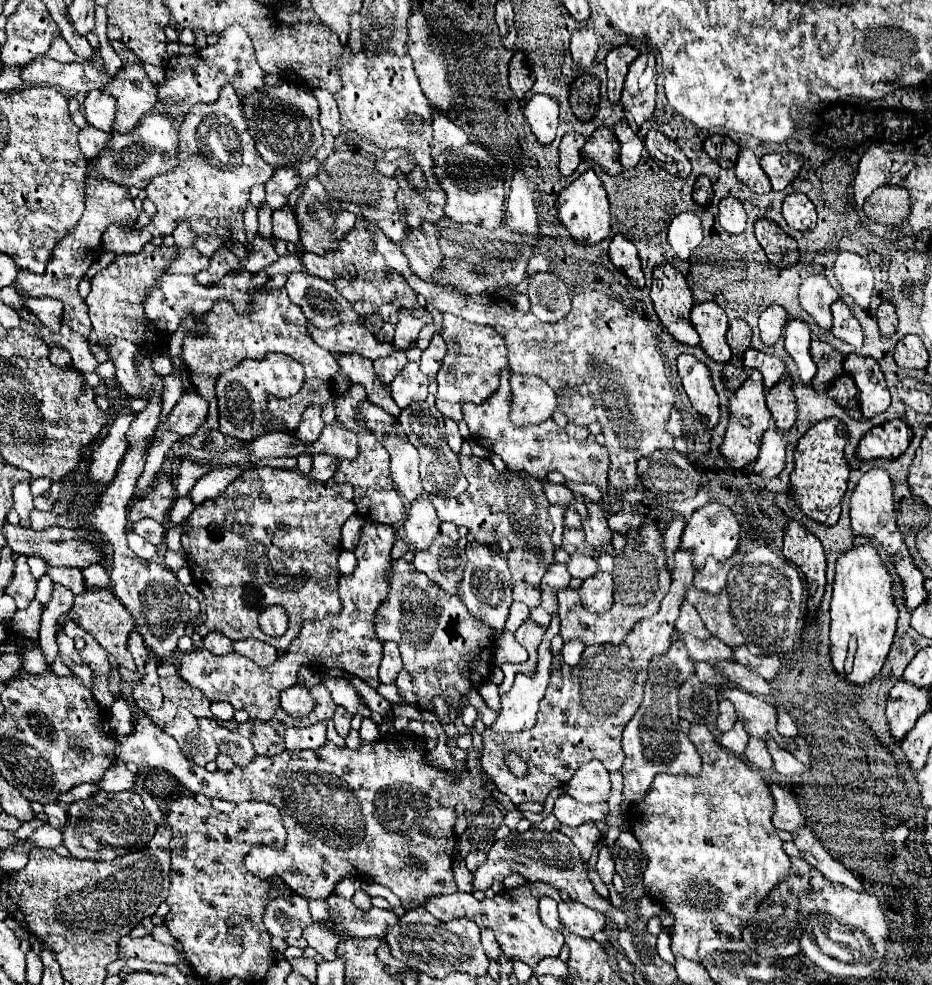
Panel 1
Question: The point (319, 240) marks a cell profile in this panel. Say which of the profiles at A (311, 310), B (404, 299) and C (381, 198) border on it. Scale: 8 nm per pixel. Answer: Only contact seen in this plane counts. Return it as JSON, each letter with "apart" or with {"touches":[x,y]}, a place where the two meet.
{"A":"apart","B":{"touches":[315,253]},"C":{"touches":[334,198]}}

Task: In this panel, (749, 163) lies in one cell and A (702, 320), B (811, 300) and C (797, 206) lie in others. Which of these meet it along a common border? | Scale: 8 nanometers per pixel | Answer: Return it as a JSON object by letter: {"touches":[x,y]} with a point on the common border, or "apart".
{"A":"apart","B":"apart","C":"apart"}

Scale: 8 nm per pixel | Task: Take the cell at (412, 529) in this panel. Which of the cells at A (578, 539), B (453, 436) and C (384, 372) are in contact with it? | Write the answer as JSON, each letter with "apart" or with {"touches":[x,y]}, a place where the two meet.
{"A":"apart","B":"apart","C":"apart"}

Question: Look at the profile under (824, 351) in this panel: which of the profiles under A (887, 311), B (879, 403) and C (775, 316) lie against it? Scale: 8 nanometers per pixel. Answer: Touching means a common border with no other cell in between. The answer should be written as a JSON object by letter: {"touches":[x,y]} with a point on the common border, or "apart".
{"A":"apart","B":{"touches":[842,364]},"C":"apart"}

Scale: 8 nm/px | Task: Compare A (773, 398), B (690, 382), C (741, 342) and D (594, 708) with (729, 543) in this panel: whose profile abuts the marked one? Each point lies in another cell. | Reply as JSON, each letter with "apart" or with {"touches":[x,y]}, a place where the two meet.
{"A":"apart","B":"apart","C":"apart","D":{"touches":[693,555]}}

